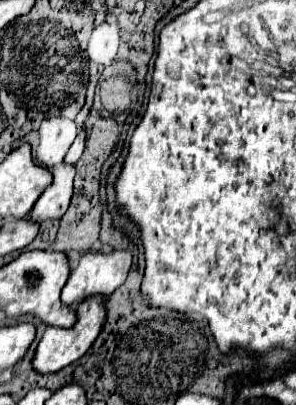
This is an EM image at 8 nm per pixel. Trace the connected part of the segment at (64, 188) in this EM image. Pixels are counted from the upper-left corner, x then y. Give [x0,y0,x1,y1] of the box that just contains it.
[29,163,75,221]

